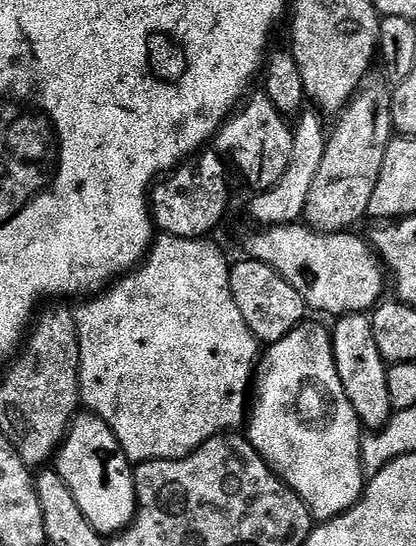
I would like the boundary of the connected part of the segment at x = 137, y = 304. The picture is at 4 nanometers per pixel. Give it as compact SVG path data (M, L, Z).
M161 234L159 238L153 242L146 258L141 262L140 266L129 271L127 275L115 280L103 293L97 294L91 301L84 301L81 307L75 308L76 313L76 328L78 329L78 341L80 342L80 401L81 404L91 414L96 415L102 421L106 421L106 425L110 425L110 429L114 433L114 437L118 441L118 445L122 445L122 449L126 453L128 462L135 465L137 463L145 463L146 461L154 461L155 459L167 461L169 459L185 459L190 453L204 444L207 439L215 435L235 432L237 429L243 428L246 423L246 408L250 403L250 388L254 383L254 372L258 366L258 356L261 354L261 344L256 342L256 339L250 333L250 329L246 325L246 321L242 321L242 312L238 310L238 304L234 302L234 297L228 288L230 281L230 259L227 259L214 244L208 243L207 238L202 239L183 239L182 237L174 237L173 235Z

